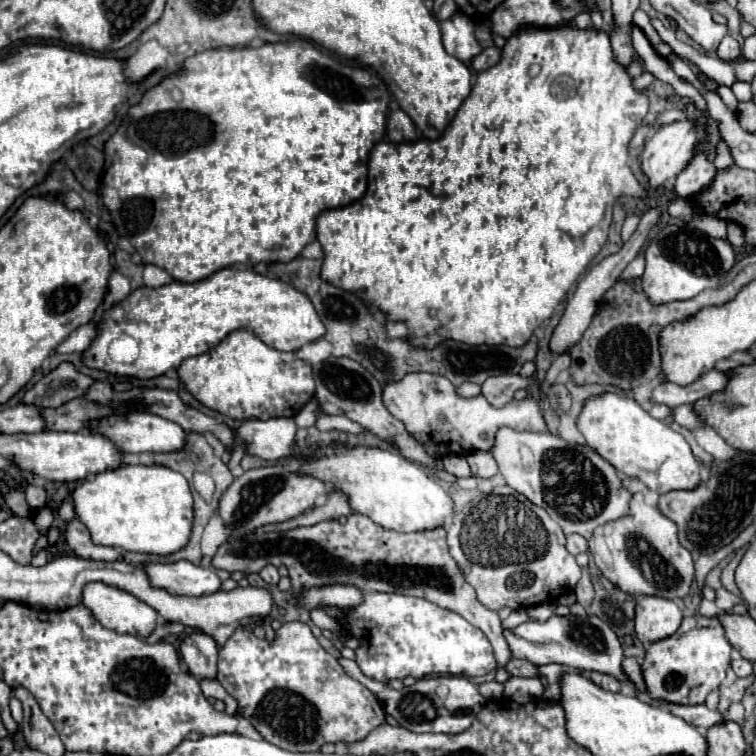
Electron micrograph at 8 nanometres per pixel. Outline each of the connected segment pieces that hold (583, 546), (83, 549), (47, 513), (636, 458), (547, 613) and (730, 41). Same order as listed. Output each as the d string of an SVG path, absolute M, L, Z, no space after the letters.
M571 534L571 536L567 536L567 550L573 556L577 556L579 552L587 552L587 540L579 534Z
M77 518L67 524L65 540L67 540L69 548L81 558L89 558L89 560L121 560L123 558L123 554L117 552L115 548L93 544L93 540L89 536L89 530Z
M45 506L45 508L41 508L41 510L35 514L35 524L37 524L43 532L47 532L47 530L51 528L53 520L55 520L55 516L53 516L53 508L51 508L51 506Z
M603 394L589 398L577 420L585 442L597 450L619 472L641 480L649 490L665 494L671 490L695 490L701 482L701 460L691 452L687 440L665 422L651 418L633 398Z
M537 604L537 606L533 606L533 608L527 608L525 612L529 614L531 620L535 620L535 622L545 622L545 620L549 620L549 618L553 616L555 604Z
M725 36L723 40L721 40L721 44L719 44L719 48L717 48L717 56L721 58L721 60L737 60L737 56L741 54L741 48L739 48L739 44L737 44L737 40L735 38L731 38L731 36Z

